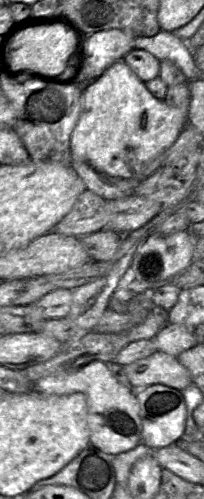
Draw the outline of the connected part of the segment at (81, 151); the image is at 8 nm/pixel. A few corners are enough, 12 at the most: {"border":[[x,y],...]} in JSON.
{"border":[[123,59],[84,86],[71,162],[138,179],[187,123]]}

